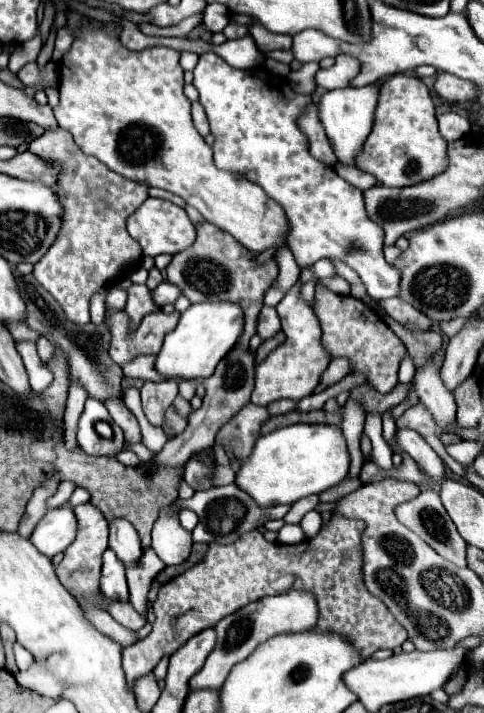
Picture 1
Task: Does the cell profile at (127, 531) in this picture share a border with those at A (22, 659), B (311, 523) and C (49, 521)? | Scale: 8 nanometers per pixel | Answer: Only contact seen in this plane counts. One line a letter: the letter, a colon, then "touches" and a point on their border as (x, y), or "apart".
A: apart
B: apart
C: apart

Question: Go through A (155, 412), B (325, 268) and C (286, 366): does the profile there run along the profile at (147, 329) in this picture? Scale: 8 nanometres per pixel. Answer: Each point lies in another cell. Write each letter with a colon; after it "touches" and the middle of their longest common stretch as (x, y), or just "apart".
A: apart
B: apart
C: apart

